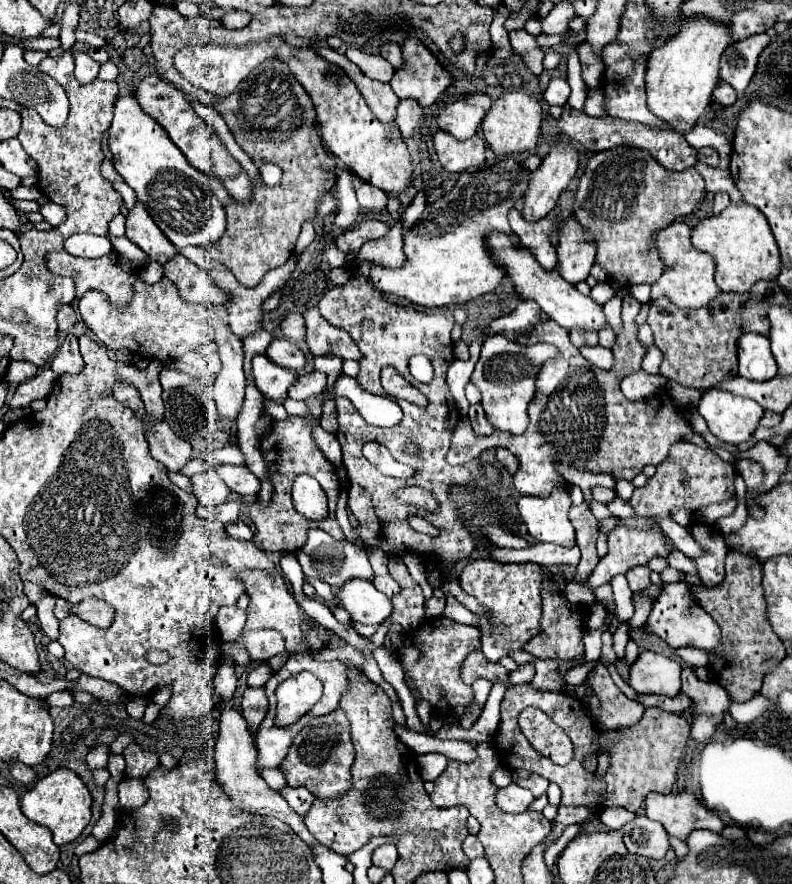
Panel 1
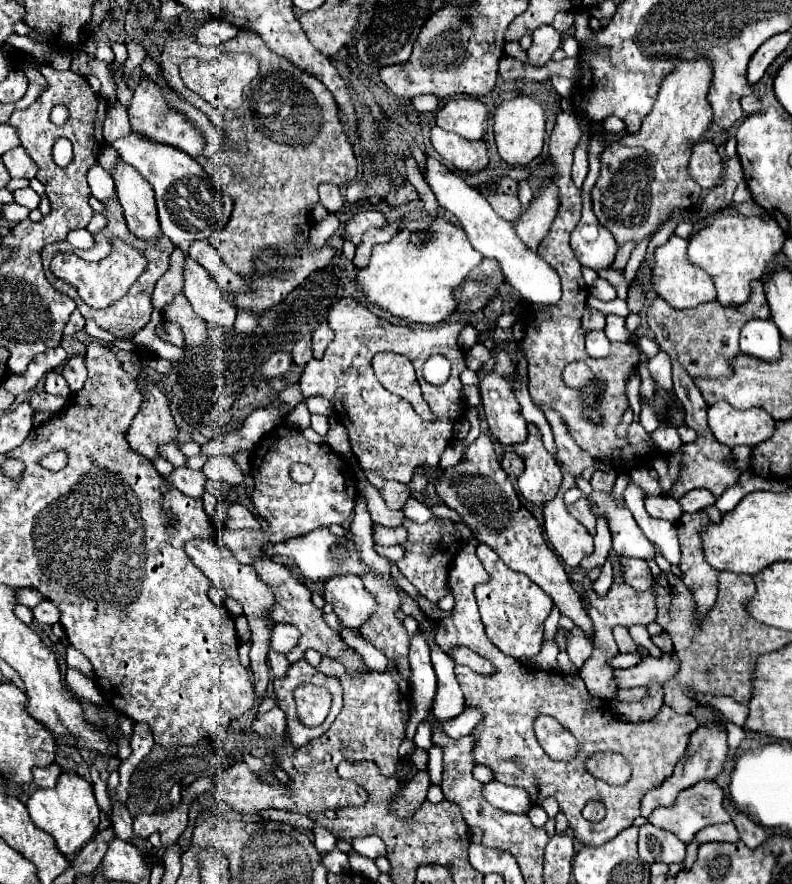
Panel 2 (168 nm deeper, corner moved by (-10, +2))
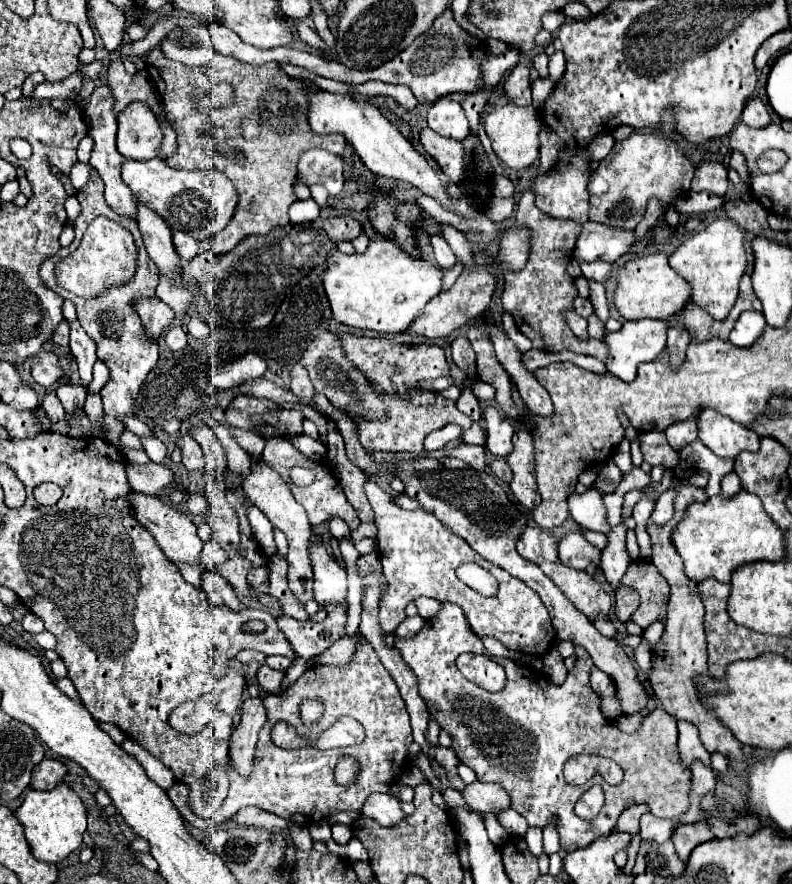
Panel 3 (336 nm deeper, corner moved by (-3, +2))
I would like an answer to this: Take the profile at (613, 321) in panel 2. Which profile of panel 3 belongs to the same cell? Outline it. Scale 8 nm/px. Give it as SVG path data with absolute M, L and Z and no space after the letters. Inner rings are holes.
M590 280L590 290L592 290L590 302L592 302L592 306L594 306L594 314L596 314L602 322L606 322L606 320L608 320L608 298L606 298L606 290L604 290L602 284L592 282L592 280Z

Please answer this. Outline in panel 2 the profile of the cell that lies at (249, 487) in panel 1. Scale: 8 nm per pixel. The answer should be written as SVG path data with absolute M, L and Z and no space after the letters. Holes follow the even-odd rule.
M209 456L205 466L201 468L201 472L209 478L209 480L217 480L217 482L227 482L227 484L243 484L243 472L239 470L239 466L229 458L229 456Z

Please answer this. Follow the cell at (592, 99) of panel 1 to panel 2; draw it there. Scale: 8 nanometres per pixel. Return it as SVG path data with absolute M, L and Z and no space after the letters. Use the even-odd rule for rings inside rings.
M609 116L605 122L603 122L603 128L607 134L621 134L625 132L625 122L617 116Z

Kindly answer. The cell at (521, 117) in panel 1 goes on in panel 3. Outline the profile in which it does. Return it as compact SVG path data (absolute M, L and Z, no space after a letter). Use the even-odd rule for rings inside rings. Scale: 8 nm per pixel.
M516 104L494 106L484 120L484 128L492 142L494 154L512 170L522 170L536 162L538 148L540 148L538 126L540 126L540 120L534 106L516 106Z

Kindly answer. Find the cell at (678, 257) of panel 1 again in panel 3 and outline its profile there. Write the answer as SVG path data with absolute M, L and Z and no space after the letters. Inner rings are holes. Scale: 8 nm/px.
M654 252L648 256L628 260L626 264L620 266L614 304L626 320L642 320L642 318L666 320L672 314L682 312L682 308L690 300L690 292L692 286L670 268L668 256L664 252Z

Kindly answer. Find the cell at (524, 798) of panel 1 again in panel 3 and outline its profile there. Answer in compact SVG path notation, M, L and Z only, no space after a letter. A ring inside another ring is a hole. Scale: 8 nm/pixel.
M472 782L462 790L464 800L476 812L502 812L510 808L510 796L498 784Z

